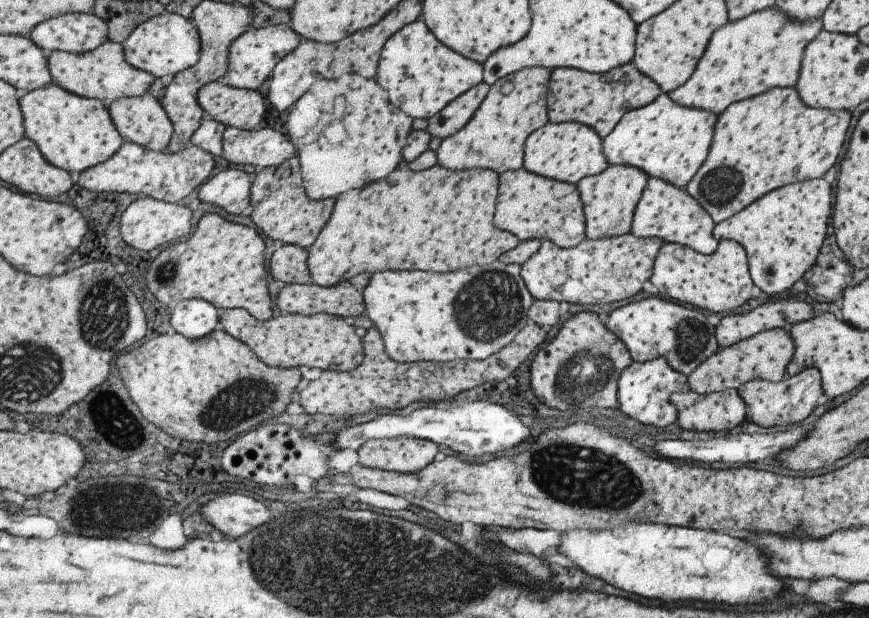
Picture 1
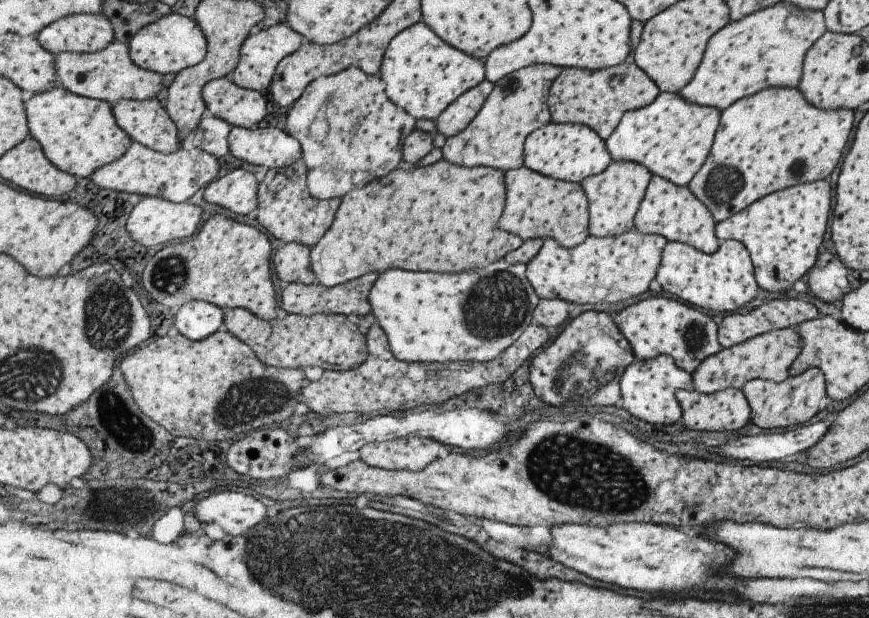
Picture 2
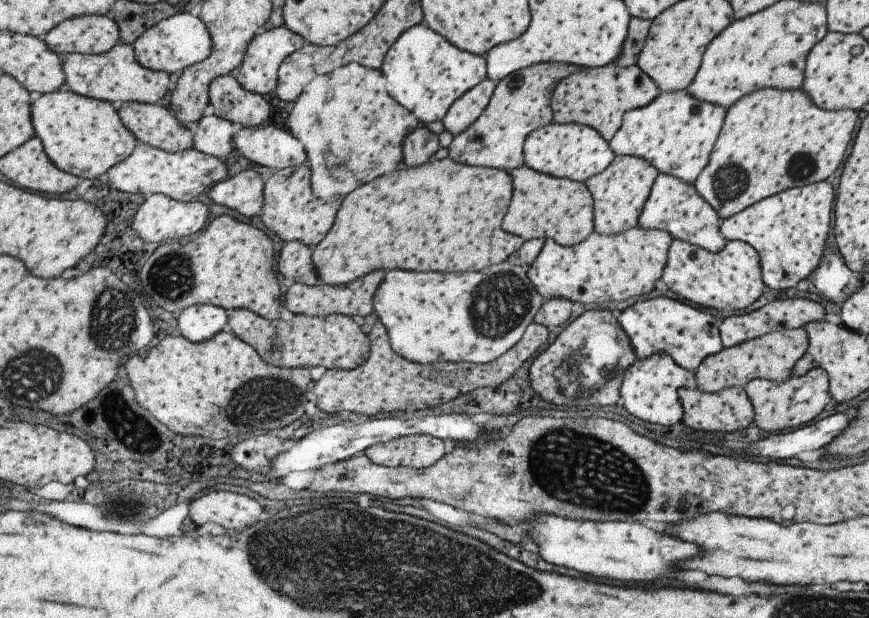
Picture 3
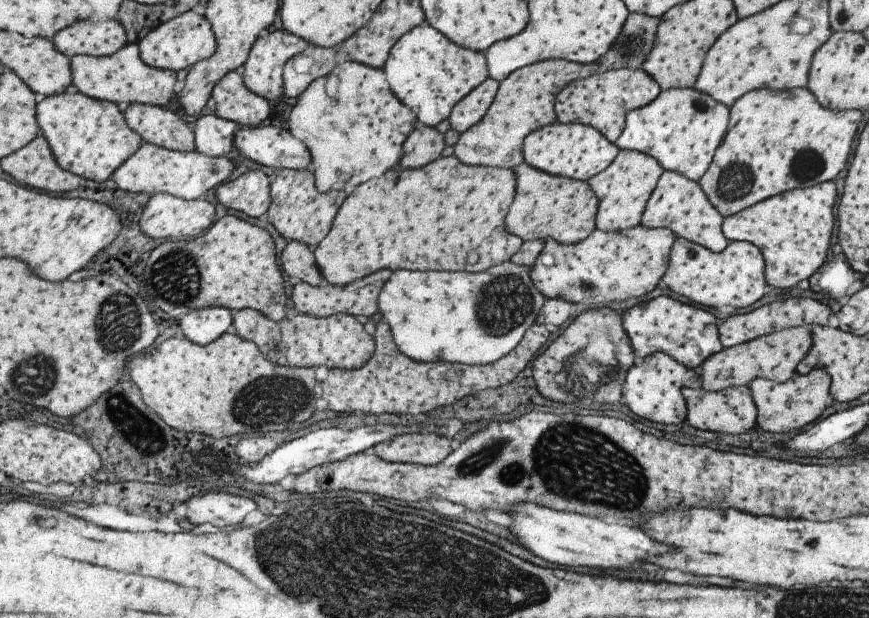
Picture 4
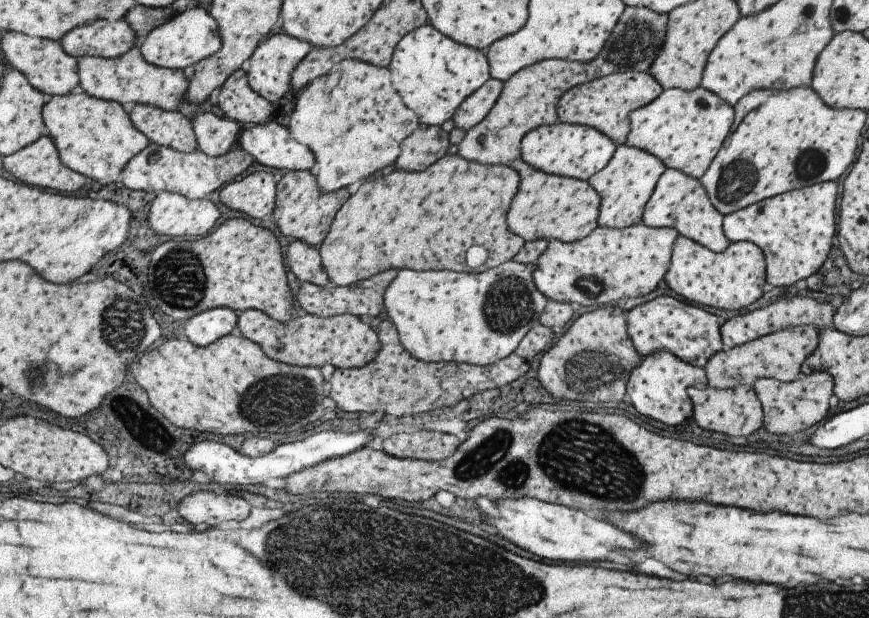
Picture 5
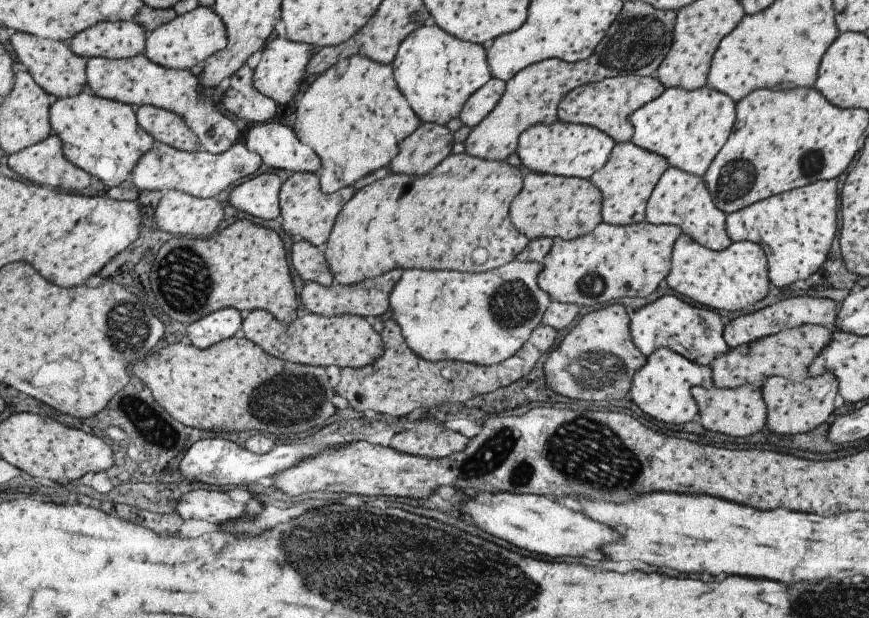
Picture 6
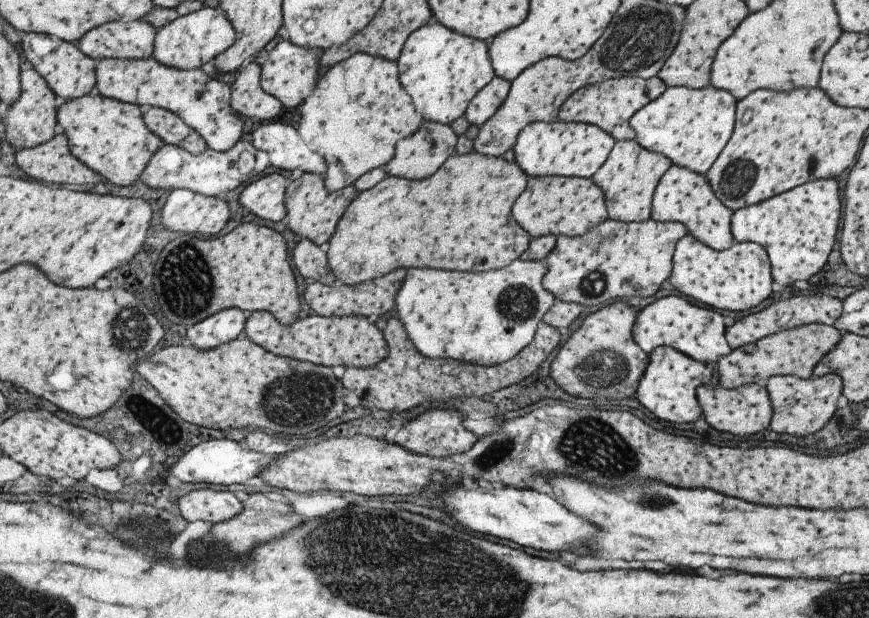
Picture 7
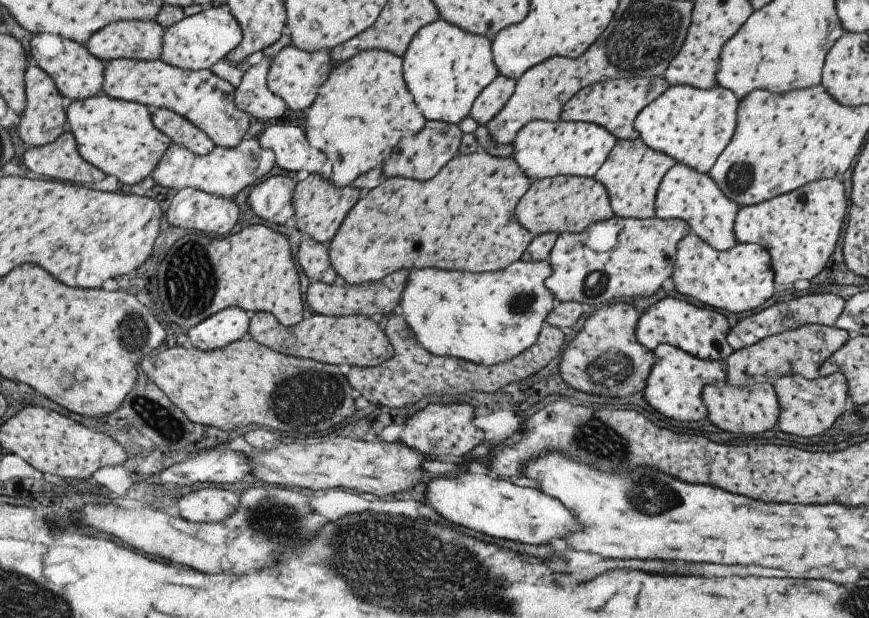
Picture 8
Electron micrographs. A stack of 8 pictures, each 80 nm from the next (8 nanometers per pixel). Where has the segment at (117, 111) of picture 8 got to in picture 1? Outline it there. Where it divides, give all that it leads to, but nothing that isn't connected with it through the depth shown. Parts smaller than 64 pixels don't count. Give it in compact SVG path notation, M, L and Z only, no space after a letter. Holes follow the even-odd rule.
M55 82L27 93L20 98L20 103L26 119L26 137L39 146L49 163L71 170L73 175L114 158L127 141L119 134L103 101L79 96Z

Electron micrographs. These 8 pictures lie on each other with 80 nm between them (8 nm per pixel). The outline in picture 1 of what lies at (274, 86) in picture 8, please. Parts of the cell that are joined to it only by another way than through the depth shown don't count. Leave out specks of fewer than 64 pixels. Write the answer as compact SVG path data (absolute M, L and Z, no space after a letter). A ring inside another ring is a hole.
M287 25L267 26L259 29L248 27L243 34L235 38L227 50L227 73L220 80L222 84L237 89L256 90L269 76L275 64L285 54L292 52L303 38L292 32Z

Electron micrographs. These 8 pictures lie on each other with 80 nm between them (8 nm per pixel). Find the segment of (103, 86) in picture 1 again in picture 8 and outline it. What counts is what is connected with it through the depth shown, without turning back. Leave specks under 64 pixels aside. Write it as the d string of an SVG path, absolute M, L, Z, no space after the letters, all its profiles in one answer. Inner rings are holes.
M117 59L107 64L104 90L110 98L138 102L153 110L175 111L207 134L215 147L233 148L249 130L251 116L235 106L234 86L209 69L183 70L161 59Z

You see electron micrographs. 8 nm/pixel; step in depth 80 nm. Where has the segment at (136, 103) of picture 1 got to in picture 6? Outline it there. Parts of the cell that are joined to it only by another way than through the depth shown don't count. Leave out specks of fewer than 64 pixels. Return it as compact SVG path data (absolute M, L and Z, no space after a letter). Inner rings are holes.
M143 105L137 109L143 130L152 134L157 142L190 153L201 150L201 142L177 113L160 109L153 105Z

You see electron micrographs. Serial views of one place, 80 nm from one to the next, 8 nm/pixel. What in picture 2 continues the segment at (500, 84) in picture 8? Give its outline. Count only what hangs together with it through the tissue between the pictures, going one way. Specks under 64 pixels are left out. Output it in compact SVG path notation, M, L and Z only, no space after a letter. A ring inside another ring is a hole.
M484 79L474 88L455 98L433 121L435 133L447 138L462 132L473 121L477 110L481 108L492 89L493 84Z

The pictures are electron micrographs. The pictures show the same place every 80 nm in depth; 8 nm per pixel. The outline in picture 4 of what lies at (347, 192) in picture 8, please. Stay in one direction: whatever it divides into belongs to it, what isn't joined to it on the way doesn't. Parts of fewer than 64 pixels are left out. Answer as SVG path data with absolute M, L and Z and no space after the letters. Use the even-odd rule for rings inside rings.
M309 168L283 169L270 183L270 205L265 213L268 222L283 238L302 242L313 249L329 232L335 213L345 197L343 191L332 191L329 194L317 191Z

